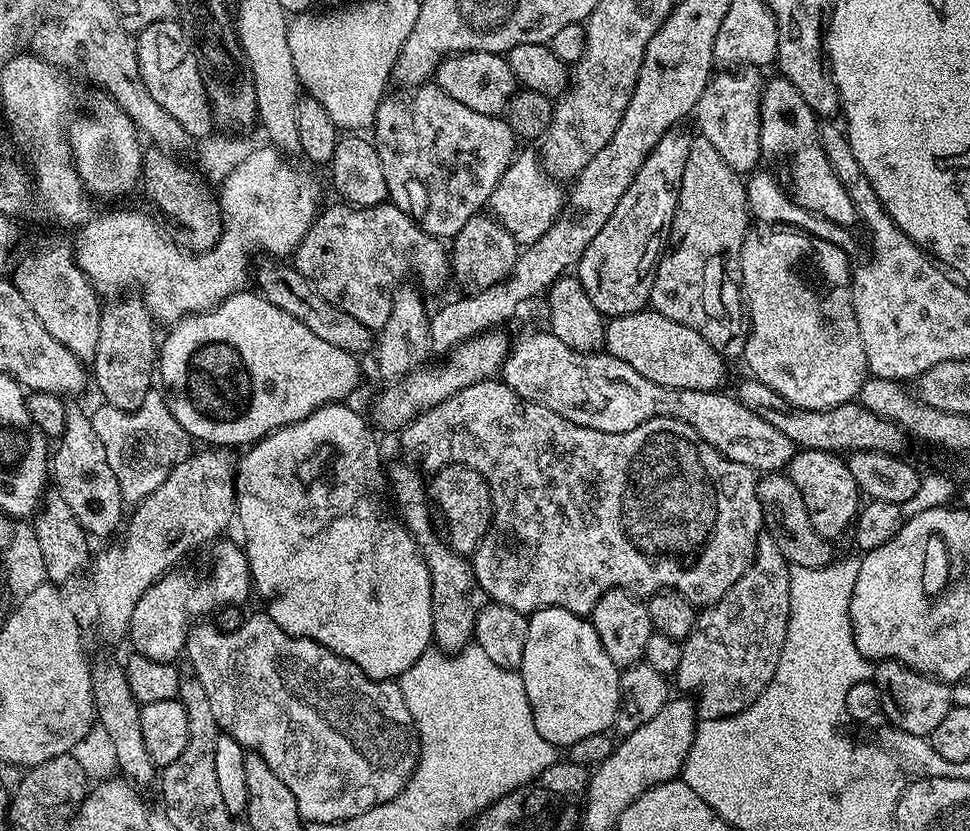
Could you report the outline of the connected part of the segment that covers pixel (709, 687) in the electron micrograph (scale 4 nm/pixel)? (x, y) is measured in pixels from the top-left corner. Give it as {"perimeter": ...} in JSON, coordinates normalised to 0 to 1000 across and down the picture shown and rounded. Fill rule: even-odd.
{"perimeter":[[[791,638],[784,641],[779,653],[779,669],[775,679],[740,720],[738,727],[731,727],[719,740],[715,758],[704,771],[703,797],[701,805],[695,811],[695,823],[702,828],[702,834],[719,833],[722,842],[716,844],[718,859],[722,866],[739,866],[753,864],[757,859],[765,859],[794,826],[798,811],[802,806],[802,792],[806,792],[806,777],[810,773],[810,753],[814,748],[814,680],[811,671],[802,662],[802,652],[798,652]]]}

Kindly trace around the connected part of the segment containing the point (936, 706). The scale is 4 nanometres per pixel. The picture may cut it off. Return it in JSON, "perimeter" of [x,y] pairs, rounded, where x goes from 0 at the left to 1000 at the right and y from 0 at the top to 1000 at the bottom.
{"perimeter":[[[909,794],[902,800],[901,817],[909,835],[909,862],[921,871],[925,882],[934,886],[960,887],[963,874],[979,859],[984,851],[981,833],[976,822],[964,818],[962,813],[952,813],[924,794]]]}

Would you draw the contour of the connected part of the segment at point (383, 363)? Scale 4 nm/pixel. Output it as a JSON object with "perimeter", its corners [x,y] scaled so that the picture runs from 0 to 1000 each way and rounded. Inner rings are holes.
{"perimeter":[[[416,339],[409,345],[404,356],[402,383],[398,383],[396,394],[391,396],[390,408],[381,422],[373,428],[373,452],[376,458],[391,465],[406,462],[420,452],[428,443],[438,437],[437,427],[442,427],[441,412],[442,377],[437,377],[437,361],[434,348],[428,341]],[[434,356],[434,357],[433,357]]]}

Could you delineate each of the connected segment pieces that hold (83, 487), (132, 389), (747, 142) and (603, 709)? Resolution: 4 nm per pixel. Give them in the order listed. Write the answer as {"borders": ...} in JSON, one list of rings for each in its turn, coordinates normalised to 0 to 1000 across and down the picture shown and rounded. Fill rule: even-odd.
{"borders":[[[[78,484],[69,487],[68,513],[52,549],[52,573],[58,578],[57,591],[72,609],[76,623],[87,634],[92,646],[111,645],[129,625],[130,605],[124,592],[122,576],[113,566],[108,538],[97,520],[94,499],[82,496]]],[[[115,359],[115,361],[106,367],[103,372],[103,391],[101,392],[101,416],[99,418],[99,425],[97,431],[93,436],[93,448],[97,454],[97,462],[100,462],[103,466],[103,472],[108,477],[106,479],[112,487],[115,487],[120,491],[137,493],[146,489],[147,480],[151,479],[151,474],[159,467],[159,460],[157,460],[157,452],[159,457],[159,449],[163,443],[163,404],[161,409],[161,395],[162,391],[159,389],[157,383],[157,377],[154,375],[151,367],[148,367],[147,360],[140,359],[140,361],[120,361],[124,359]]],[[[775,79],[751,85],[755,87],[746,87],[743,91],[742,88],[735,90],[734,95],[730,97],[728,108],[715,131],[715,141],[718,140],[718,149],[722,153],[719,154],[721,162],[726,164],[728,171],[736,174],[736,181],[740,181],[740,185],[744,185],[744,190],[748,190],[748,195],[758,207],[771,209],[780,201],[778,197],[786,193],[784,181],[784,107],[786,105],[786,91],[782,91],[779,88],[782,85]]],[[[578,732],[547,738],[534,807],[542,826],[551,874],[574,901],[585,903],[599,888],[627,881],[634,872],[640,805],[621,782],[609,745]]]]}

